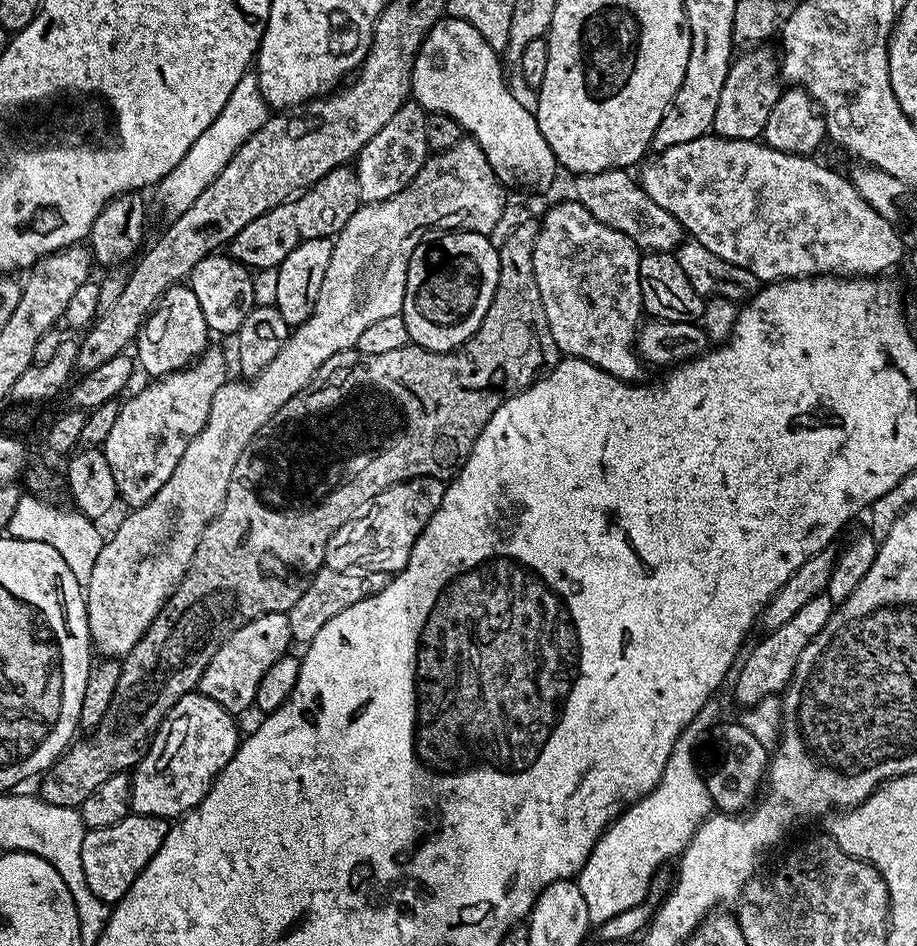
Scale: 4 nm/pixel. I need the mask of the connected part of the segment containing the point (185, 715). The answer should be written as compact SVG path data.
M199 690L178 698L160 723L144 757L131 769L131 811L137 816L179 818L197 808L240 745L242 731L236 720L233 713L218 706L214 698L206 698Z

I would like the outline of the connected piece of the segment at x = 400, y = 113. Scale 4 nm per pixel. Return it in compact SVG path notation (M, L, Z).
M409 102L398 110L355 158L354 167L358 178L358 194L365 204L377 204L386 198L394 198L422 170L430 155L426 142L426 118L428 112L421 104Z

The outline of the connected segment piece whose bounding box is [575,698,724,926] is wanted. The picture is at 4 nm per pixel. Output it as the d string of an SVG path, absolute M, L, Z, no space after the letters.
M716 698L706 701L702 710L694 714L682 734L678 734L658 786L635 804L625 807L601 834L590 858L580 867L575 881L582 890L590 925L609 922L610 918L626 914L631 907L645 903L649 899L648 887L652 884L652 875L671 856L672 859L679 857L700 824L713 811L707 779L703 775L700 777L700 768L696 765L696 751L707 738L708 731L716 723L721 723L720 715L724 708L718 701Z

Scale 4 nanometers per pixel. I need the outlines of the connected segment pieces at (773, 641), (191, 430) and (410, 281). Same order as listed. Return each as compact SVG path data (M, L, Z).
M827 594L813 598L811 602L806 602L806 606L802 606L802 610L798 610L798 614L794 614L794 618L790 618L790 622L767 633L761 644L753 646L752 653L743 657L744 665L743 660L739 665L740 673L739 668L735 673L736 700L740 706L756 704L767 696L783 693L792 680L802 650L806 650L806 646L810 646L810 642L820 633L822 626L830 622L833 611L834 605Z
M209 346L181 372L153 379L137 396L120 404L120 413L102 450L114 473L117 497L123 503L125 500L128 506L145 504L166 486L166 478L174 474L174 466L178 466L178 458L182 458L188 442L206 426L214 394L229 376L223 354Z
M448 230L437 236L437 240L417 243L410 258L402 315L411 343L431 352L450 352L482 326L498 286L500 254L483 232Z

